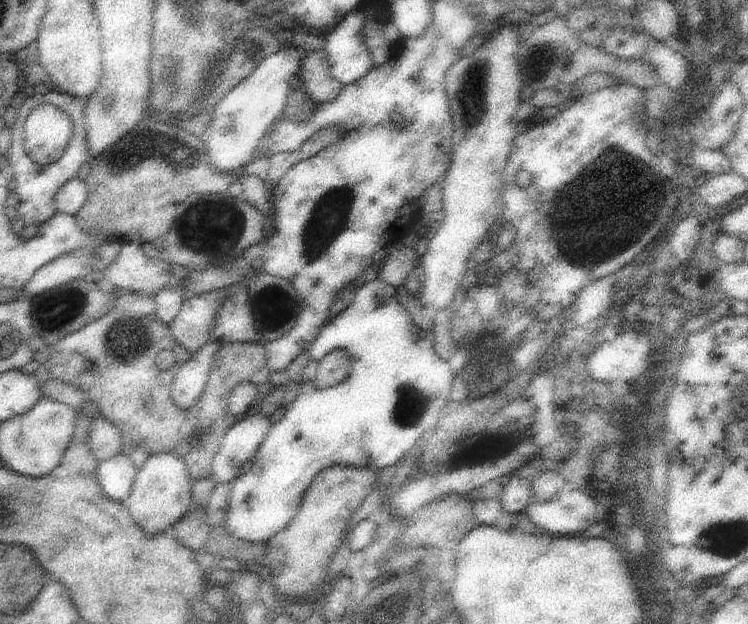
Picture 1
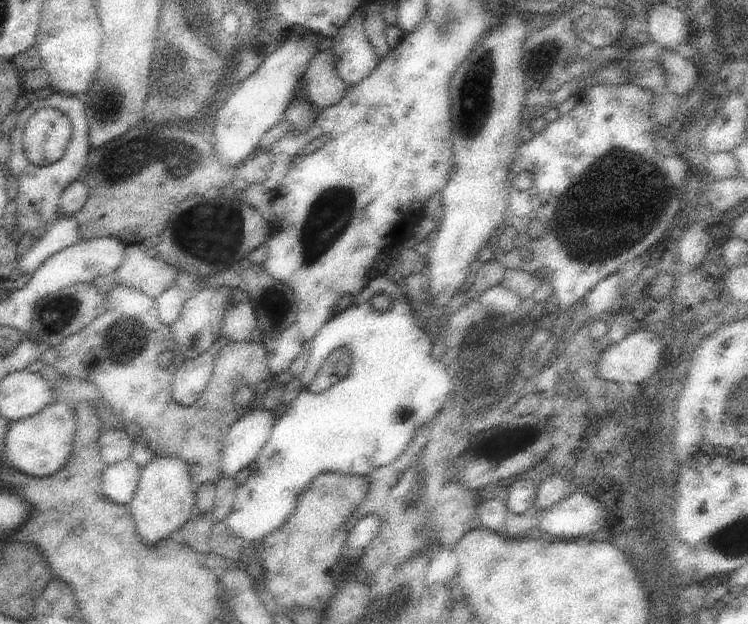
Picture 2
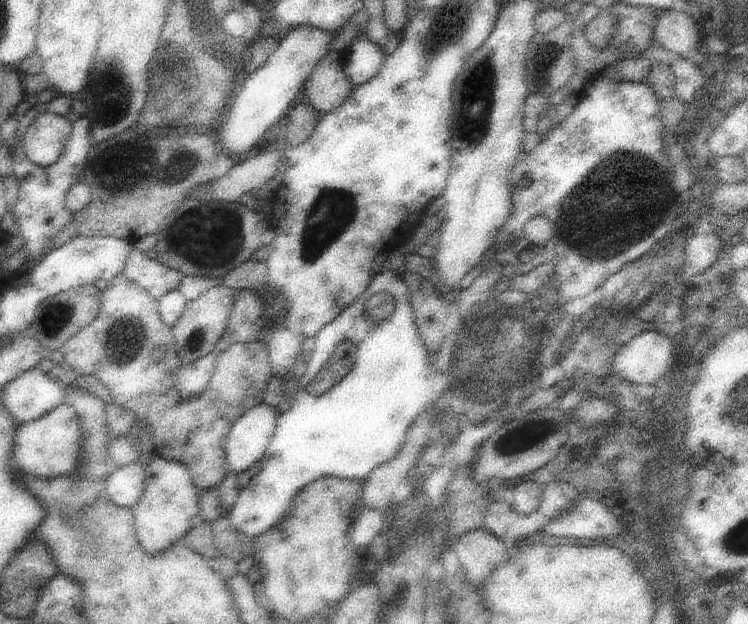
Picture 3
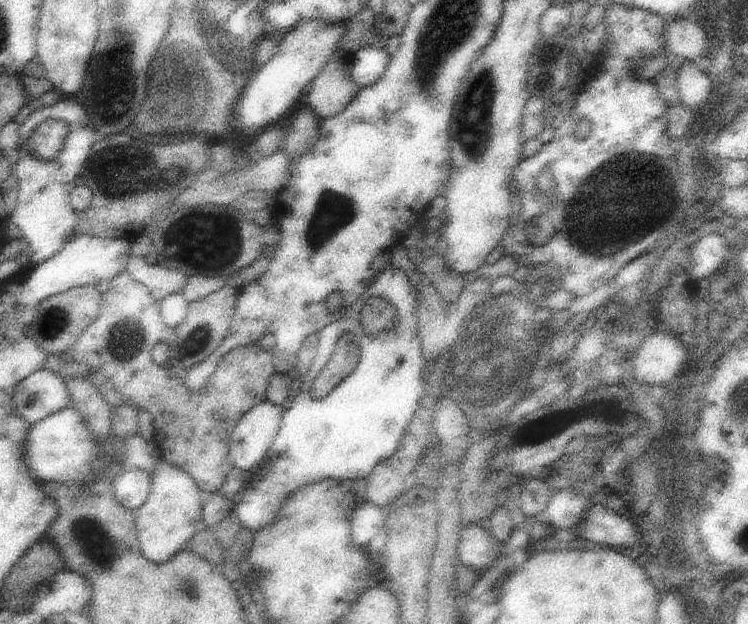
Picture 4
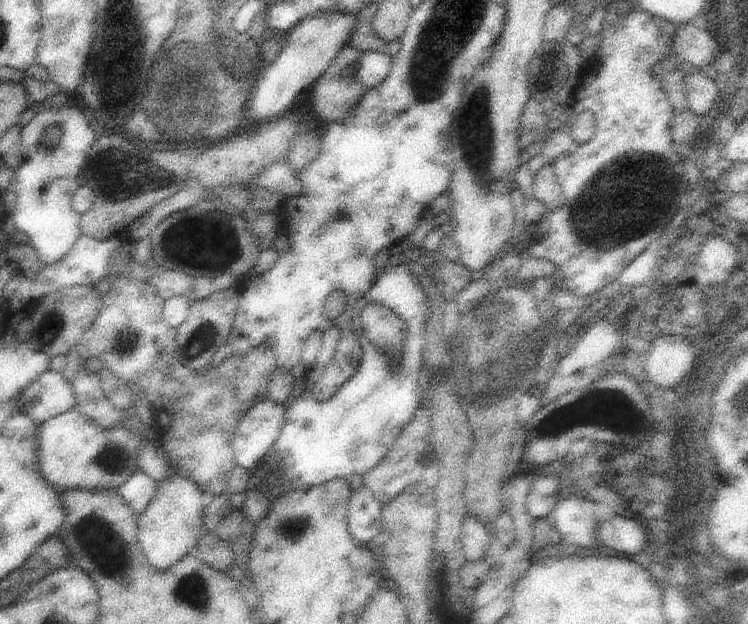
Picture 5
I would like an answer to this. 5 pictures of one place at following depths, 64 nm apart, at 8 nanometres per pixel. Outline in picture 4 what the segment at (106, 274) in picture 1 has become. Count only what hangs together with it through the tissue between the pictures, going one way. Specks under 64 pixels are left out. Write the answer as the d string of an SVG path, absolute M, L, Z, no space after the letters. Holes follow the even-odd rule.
M129 254L125 270L131 274L133 280L147 286L157 300L163 300L165 296L171 296L171 294L181 294L187 284L187 276L181 274L179 270L149 266L145 258L133 256L133 254Z

